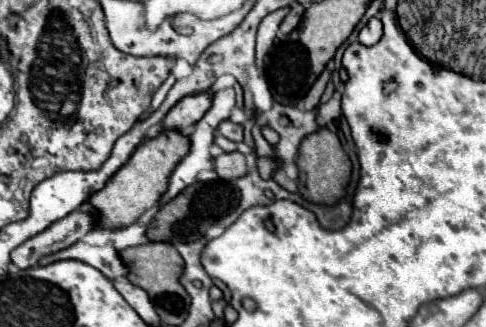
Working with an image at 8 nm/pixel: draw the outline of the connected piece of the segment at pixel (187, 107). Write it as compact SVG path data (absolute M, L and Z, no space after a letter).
M208 92L196 94L196 96L186 96L180 100L162 120L162 130L178 130L178 132L188 132L190 126L194 126L204 112L210 108L212 96Z

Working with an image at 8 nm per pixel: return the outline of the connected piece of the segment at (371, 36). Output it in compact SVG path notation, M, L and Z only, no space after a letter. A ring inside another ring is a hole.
M372 18L372 20L360 30L358 40L360 40L360 44L364 44L364 46L374 46L374 44L380 40L380 36L382 36L382 22L380 22L378 18Z

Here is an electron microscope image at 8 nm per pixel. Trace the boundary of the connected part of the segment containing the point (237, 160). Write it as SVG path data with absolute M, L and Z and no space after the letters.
M224 152L214 160L214 168L222 180L234 180L248 174L246 156L240 152Z

